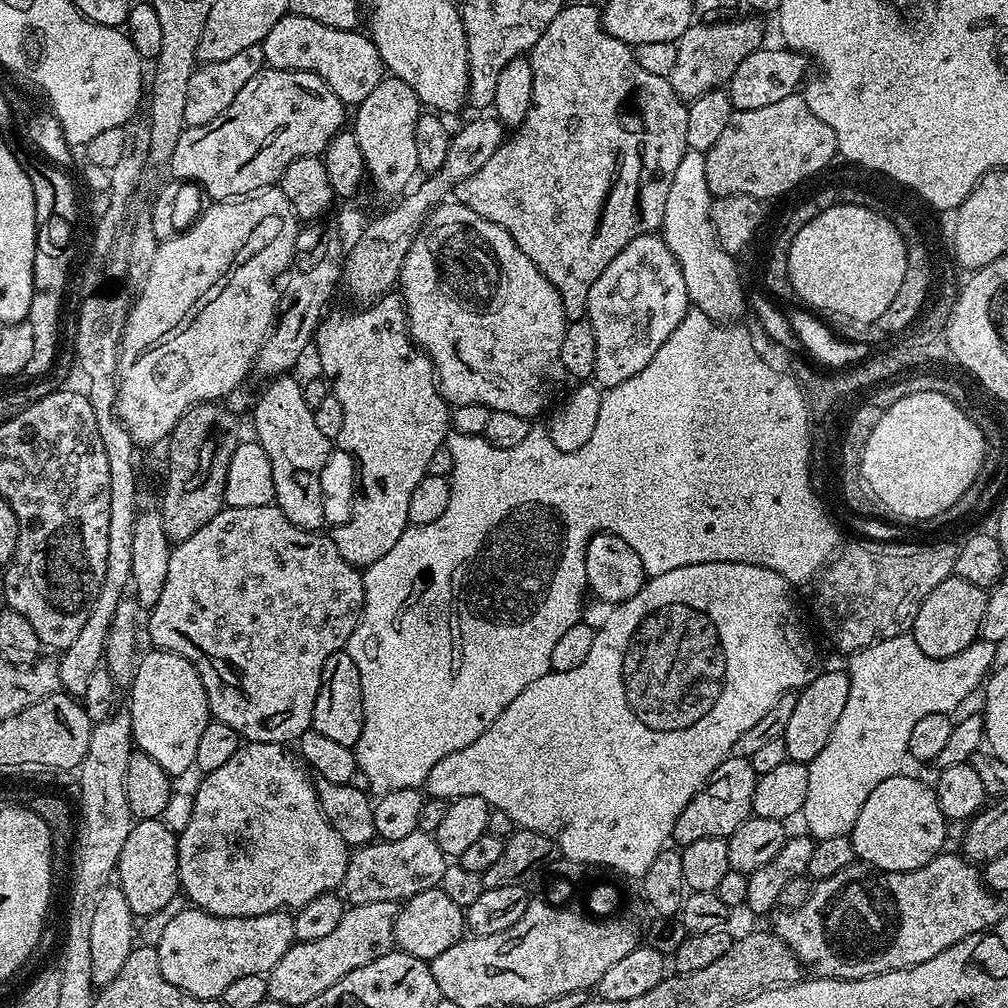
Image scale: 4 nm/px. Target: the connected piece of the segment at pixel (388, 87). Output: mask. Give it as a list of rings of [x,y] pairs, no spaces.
[[[388,74],[378,82],[378,86],[374,86],[374,91],[361,104],[355,105],[354,112],[356,141],[362,150],[370,184],[372,180],[373,186],[380,192],[403,193],[417,179],[420,166],[418,142],[414,142],[414,130],[422,115],[420,99],[414,90],[410,90],[410,86],[406,86],[406,82]]]

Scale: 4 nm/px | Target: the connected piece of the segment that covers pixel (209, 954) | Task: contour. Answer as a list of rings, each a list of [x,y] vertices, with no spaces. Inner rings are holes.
[[[184,906],[164,924],[160,932],[160,941],[154,944],[158,954],[158,966],[162,970],[162,978],[178,990],[190,994],[199,1000],[215,1000],[223,997],[226,986],[230,986],[237,978],[246,974],[265,975],[290,950],[296,940],[294,919],[287,911],[258,914],[257,916],[215,916],[195,906]]]

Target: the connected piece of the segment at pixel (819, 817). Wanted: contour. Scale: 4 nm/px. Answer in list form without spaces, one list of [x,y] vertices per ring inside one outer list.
[[[910,634],[886,638],[880,644],[872,644],[860,652],[853,652],[847,657],[846,671],[850,678],[850,698],[846,698],[846,706],[842,710],[842,718],[830,730],[830,738],[826,738],[826,746],[822,746],[822,754],[814,758],[808,766],[810,787],[806,790],[806,802],[802,813],[802,821],[807,835],[816,840],[848,836],[854,822],[858,822],[858,813],[866,798],[886,778],[901,775],[900,768],[908,756],[908,743],[914,725],[926,718],[926,714],[939,712],[955,713],[955,708],[988,679],[994,668],[995,644],[988,640],[976,639],[966,650],[954,654],[950,658],[930,658],[918,650],[918,642]]]

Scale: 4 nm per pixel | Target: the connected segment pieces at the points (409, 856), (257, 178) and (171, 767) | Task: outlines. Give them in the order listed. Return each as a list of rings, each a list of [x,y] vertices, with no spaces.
[[[417,830],[397,840],[377,839],[371,844],[357,847],[349,855],[342,895],[349,905],[366,902],[403,902],[422,890],[439,885],[450,863],[438,846],[435,835]]]
[[[265,66],[261,72],[254,74],[254,78],[250,78],[250,82],[246,82],[246,86],[242,86],[234,102],[230,102],[230,106],[226,106],[214,122],[206,126],[185,127],[174,147],[170,170],[177,181],[199,184],[216,202],[263,192],[279,181],[290,162],[303,156],[320,156],[333,136],[345,127],[344,112],[345,104],[338,94],[334,94],[334,90],[330,90],[326,81],[318,78],[318,74]]]
[[[148,650],[139,657],[132,673],[132,697],[126,711],[132,723],[132,738],[139,751],[150,754],[169,776],[179,778],[196,762],[198,742],[210,719],[206,690],[198,670],[182,654]]]

